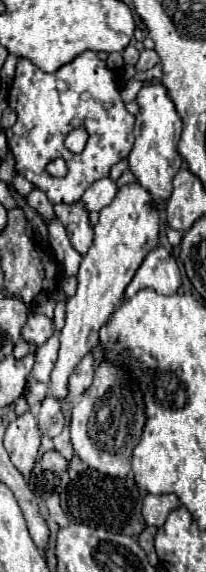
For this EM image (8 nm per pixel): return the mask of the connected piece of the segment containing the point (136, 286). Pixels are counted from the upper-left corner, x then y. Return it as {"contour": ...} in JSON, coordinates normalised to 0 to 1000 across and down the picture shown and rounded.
{"contour":[[[752,432],[665,470],[646,491],[607,509],[607,519],[646,519],[665,509],[704,502],[791,516],[830,516],[869,505],[869,498],[879,498],[879,477],[850,449],[801,432]]]}

